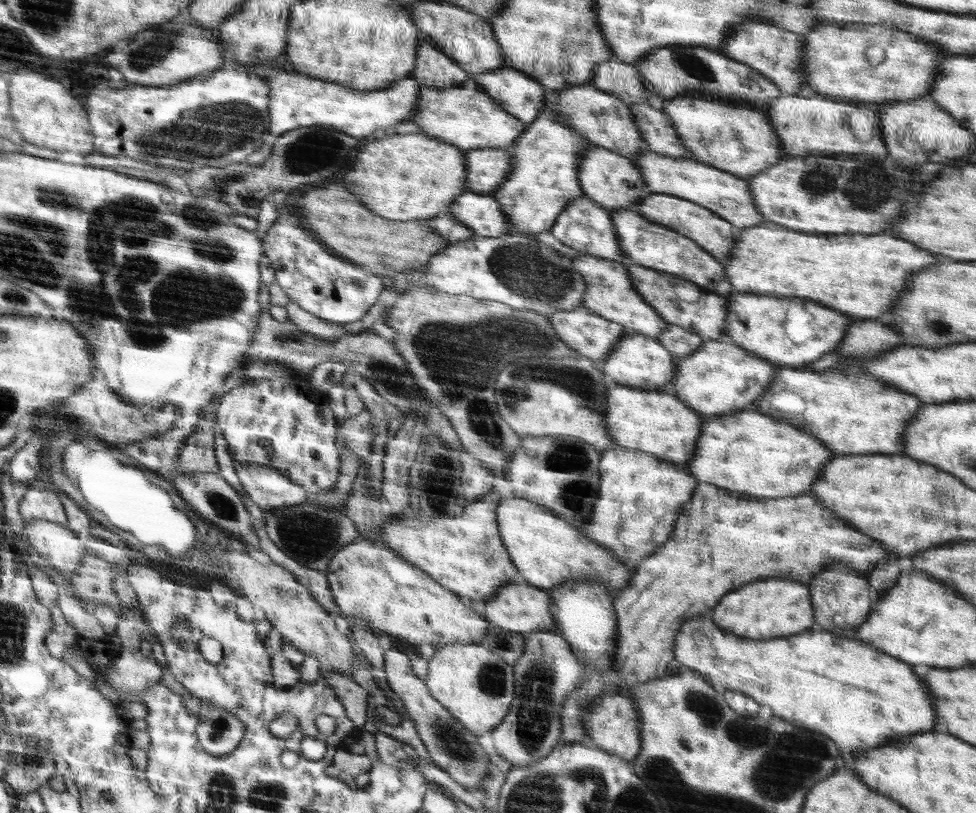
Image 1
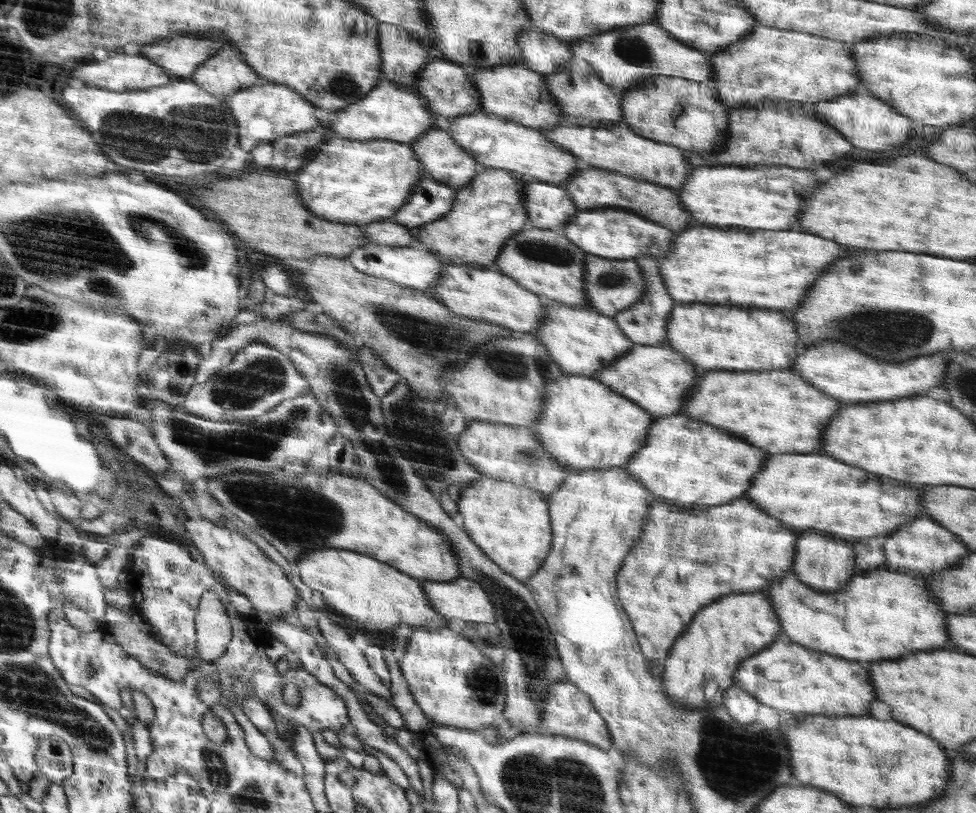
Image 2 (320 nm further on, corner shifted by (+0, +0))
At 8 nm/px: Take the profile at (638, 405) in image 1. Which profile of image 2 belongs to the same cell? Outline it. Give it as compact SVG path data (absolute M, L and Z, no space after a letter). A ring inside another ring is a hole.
M566 375L563 379L547 386L547 404L542 410L542 415L530 424L539 434L543 448L559 461L559 464L570 468L573 472L588 469L604 470L612 467L624 467L630 463L632 456L636 456L651 438L651 428L656 420L643 406L628 400L623 394L616 393L603 382L594 377L580 375Z

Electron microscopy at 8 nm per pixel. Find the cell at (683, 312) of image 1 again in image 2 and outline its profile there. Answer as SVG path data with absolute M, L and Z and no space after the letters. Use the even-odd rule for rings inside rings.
M596 255L586 256L586 291L590 308L614 317L620 311L635 306L647 292L647 281L642 265L635 259L607 259Z

